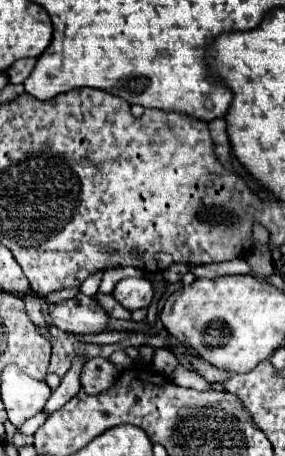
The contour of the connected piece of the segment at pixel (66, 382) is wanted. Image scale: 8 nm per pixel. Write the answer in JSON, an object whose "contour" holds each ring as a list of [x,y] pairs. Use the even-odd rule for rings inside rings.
{"contour":[[[82,356],[74,358],[71,369],[67,371],[67,375],[61,379],[60,385],[53,390],[44,409],[43,413],[49,415],[53,411],[57,411],[67,403],[71,397],[75,397],[75,393],[79,393],[79,371],[83,367],[85,359]]]}

